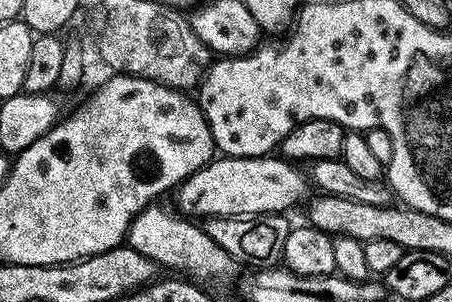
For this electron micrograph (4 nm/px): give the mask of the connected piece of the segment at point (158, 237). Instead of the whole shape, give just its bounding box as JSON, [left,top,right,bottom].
[126,203,238,281]

